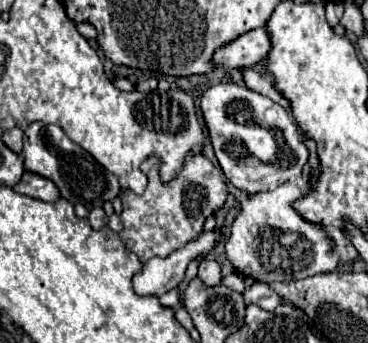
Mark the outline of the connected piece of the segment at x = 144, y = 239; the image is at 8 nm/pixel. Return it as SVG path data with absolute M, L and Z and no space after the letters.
M196 152L186 154L180 172L170 182L160 180L160 160L156 156L142 162L142 172L148 176L148 186L142 196L136 196L132 190L124 190L124 210L120 216L124 230L120 232L120 238L124 238L124 244L140 258L140 262L146 262L154 256L166 258L174 250L194 242L202 234L204 222L226 204L228 188L220 168L204 154Z

